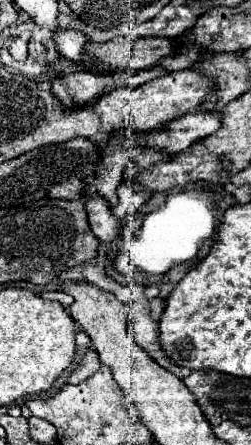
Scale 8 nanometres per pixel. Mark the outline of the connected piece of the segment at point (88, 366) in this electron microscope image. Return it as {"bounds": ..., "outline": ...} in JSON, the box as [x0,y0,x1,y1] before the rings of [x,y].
{"bounds":[69,351,99,383],"outline":[[[87,351],[85,353],[85,357],[83,357],[83,361],[81,361],[81,365],[71,373],[71,377],[69,377],[69,383],[81,383],[83,379],[87,379],[89,375],[93,375],[97,369],[99,369],[99,357],[97,357],[97,353],[95,351]]]}

